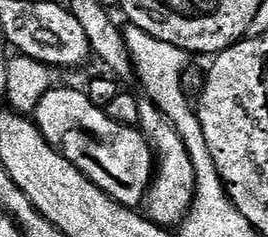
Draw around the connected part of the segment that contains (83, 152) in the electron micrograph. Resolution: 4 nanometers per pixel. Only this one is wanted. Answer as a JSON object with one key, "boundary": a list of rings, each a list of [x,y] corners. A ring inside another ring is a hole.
{"boundary":[[[60,87],[47,91],[40,99],[34,112],[38,124],[48,142],[67,157],[75,167],[84,172],[87,179],[103,185],[107,195],[124,207],[139,208],[145,202],[146,192],[154,180],[154,148],[139,126],[120,123],[108,116],[103,106],[96,106],[83,90],[75,91],[72,87]]]}

